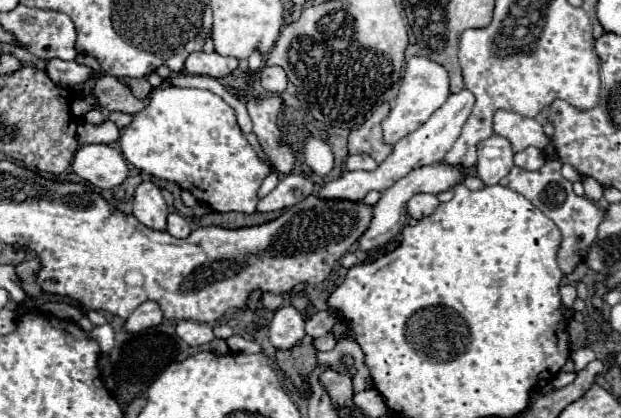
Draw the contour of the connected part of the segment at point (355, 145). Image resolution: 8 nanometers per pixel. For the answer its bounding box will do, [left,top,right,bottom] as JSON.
[348,101,392,163]

